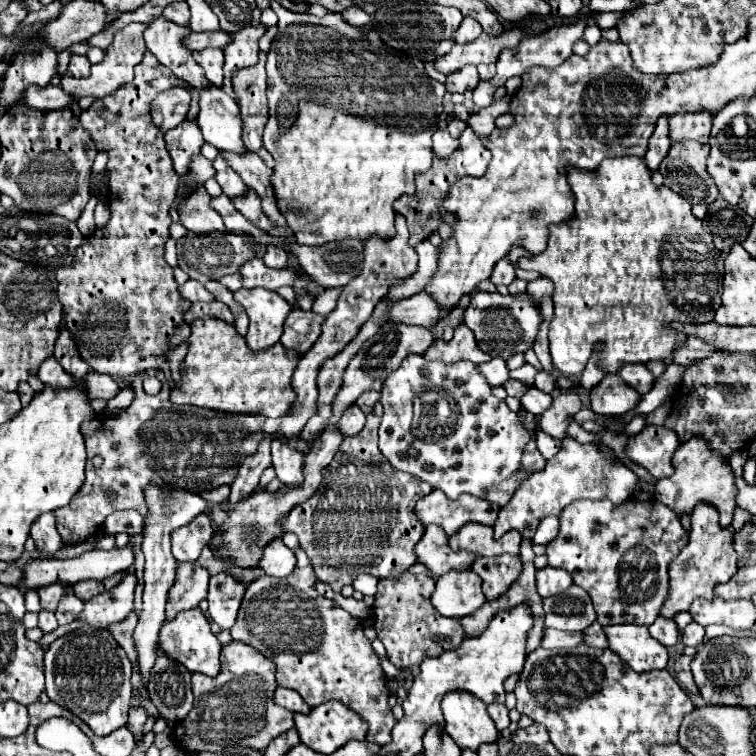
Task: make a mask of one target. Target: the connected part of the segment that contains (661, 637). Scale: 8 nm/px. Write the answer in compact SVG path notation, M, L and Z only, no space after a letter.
M659 616L651 626L649 626L649 632L655 640L659 640L663 646L675 646L677 644L677 638L679 638L679 628L675 624L675 620L669 620L669 618L663 618Z

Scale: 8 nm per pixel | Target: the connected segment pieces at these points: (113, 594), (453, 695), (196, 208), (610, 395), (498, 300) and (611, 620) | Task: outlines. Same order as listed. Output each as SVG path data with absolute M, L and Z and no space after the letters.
M127 574L115 588L93 596L85 602L83 612L77 616L95 630L107 630L111 624L123 622L133 610L133 590L137 586L135 574Z
M449 692L443 698L445 732L461 750L477 752L481 744L497 742L499 734L487 706L469 692Z
M205 188L189 194L179 202L179 220L181 224L193 234L207 234L207 232L227 232L221 216L209 208L211 196Z
M607 374L599 386L591 390L591 410L605 416L619 416L629 410L635 410L635 406L641 400L641 394L625 384L617 374Z
M477 290L469 296L469 306L465 308L465 314L463 314L463 324L475 334L477 346L489 356L499 356L503 360L507 360L517 352L525 354L533 346L541 322L543 318L541 318L539 306L531 300L527 292L515 294L515 296L513 294L501 296L499 292Z
M629 498L619 506L611 502L579 500L575 504L569 504L561 512L561 530L557 538L547 544L547 558L551 568L565 568L573 576L573 582L587 590L597 610L597 622L601 626L609 624L649 626L659 616L659 610L669 590L667 568L671 560L687 544L687 540L689 534L687 530L683 530L677 514L653 498L647 502Z

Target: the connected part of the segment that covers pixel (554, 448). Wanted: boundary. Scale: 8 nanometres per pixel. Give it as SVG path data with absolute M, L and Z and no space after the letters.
M539 430L537 431L536 444L543 457L548 460L557 454L561 446L561 441Z

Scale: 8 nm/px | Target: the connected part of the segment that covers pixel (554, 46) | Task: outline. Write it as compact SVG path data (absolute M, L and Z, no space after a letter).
M585 20L571 24L571 26L557 26L547 30L541 36L527 36L519 42L519 46L515 48L505 48L499 54L497 60L497 74L493 80L489 82L479 82L479 86L473 90L473 102L475 104L491 104L493 102L493 92L505 84L507 78L511 76L521 76L523 72L529 72L529 68L533 66L543 66L543 68L557 68L563 60L567 60L567 56L571 56L571 48L573 44L583 36L583 28L585 28Z

